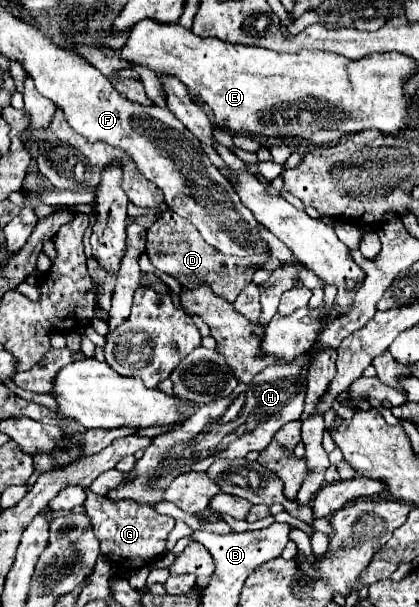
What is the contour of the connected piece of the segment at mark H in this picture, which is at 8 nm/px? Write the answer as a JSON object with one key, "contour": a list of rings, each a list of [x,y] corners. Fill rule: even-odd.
{"contour":[[[312,355],[300,357],[300,361],[292,363],[276,363],[272,367],[266,367],[262,373],[258,373],[252,383],[240,383],[232,395],[204,403],[196,409],[196,413],[178,429],[164,433],[160,437],[154,437],[152,445],[144,451],[142,459],[134,465],[132,475],[120,483],[116,489],[108,491],[110,501],[136,501],[140,505],[156,505],[164,501],[164,491],[172,483],[174,477],[190,471],[206,471],[216,457],[220,459],[242,459],[250,451],[264,451],[274,433],[286,425],[288,421],[300,419],[304,409],[304,395],[306,395],[306,373],[310,367]],[[236,397],[246,397],[246,403],[242,405],[240,417],[234,421],[224,423],[222,417],[232,405]]]}

